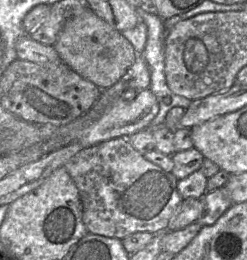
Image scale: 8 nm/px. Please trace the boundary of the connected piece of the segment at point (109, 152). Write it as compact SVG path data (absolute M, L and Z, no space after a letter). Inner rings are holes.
M127 137L113 138L83 148L64 166L73 179L82 202L82 220L88 233L109 238L124 239L137 233L160 234L169 231L168 225L178 210L183 197L177 189L178 179L159 166L147 161L133 148Z

